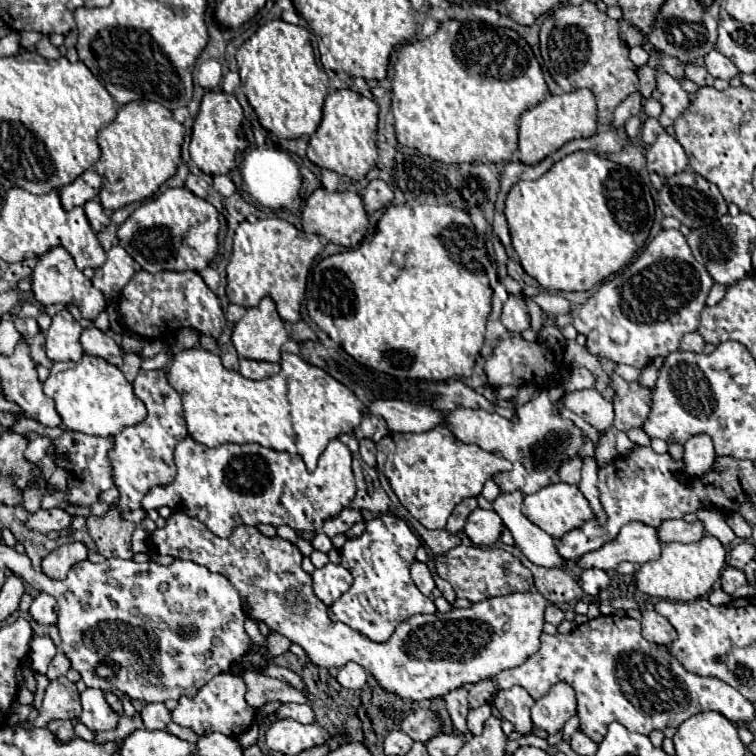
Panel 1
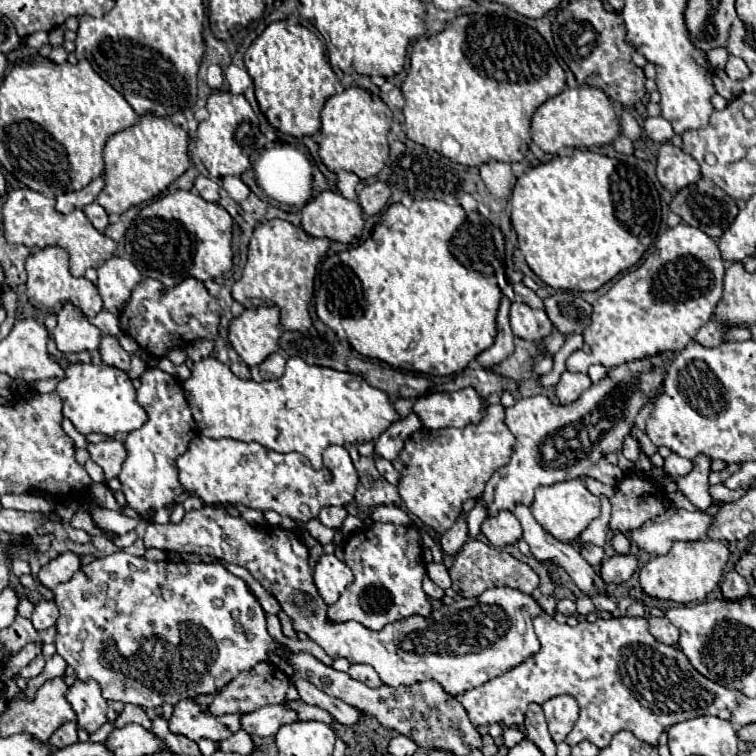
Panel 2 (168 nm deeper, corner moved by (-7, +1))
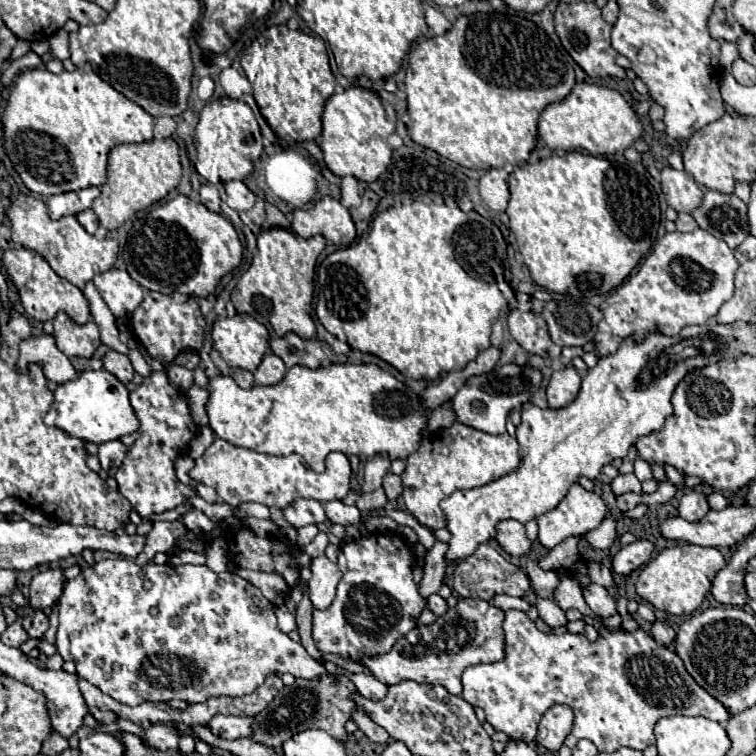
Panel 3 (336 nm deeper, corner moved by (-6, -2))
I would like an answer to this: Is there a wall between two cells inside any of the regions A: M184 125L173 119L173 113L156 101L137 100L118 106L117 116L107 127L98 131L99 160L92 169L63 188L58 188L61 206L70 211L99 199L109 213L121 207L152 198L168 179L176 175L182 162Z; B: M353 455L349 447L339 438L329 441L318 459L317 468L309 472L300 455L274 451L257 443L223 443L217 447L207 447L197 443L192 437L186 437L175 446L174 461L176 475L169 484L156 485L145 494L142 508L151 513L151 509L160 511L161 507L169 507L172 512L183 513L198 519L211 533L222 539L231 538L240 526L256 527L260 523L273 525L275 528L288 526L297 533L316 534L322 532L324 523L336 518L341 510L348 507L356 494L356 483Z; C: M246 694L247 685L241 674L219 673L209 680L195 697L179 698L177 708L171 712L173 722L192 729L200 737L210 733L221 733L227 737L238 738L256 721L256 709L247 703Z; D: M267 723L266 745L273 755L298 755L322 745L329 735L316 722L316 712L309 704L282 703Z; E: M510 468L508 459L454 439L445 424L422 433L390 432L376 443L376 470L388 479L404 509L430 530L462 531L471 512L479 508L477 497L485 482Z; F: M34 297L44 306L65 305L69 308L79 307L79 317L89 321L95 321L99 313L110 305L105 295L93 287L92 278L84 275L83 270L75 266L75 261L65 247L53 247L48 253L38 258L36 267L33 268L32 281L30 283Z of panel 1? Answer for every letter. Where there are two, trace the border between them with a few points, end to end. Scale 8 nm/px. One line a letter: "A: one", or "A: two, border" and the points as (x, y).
A: two, border (92, 167), (103, 180), (97, 195), (98, 198)
B: one
C: one
D: two, border (273, 718), (288, 717), (303, 723), (316, 722)
E: two, border (476, 497), (466, 496), (463, 498), (448, 516), (446, 527)
F: one

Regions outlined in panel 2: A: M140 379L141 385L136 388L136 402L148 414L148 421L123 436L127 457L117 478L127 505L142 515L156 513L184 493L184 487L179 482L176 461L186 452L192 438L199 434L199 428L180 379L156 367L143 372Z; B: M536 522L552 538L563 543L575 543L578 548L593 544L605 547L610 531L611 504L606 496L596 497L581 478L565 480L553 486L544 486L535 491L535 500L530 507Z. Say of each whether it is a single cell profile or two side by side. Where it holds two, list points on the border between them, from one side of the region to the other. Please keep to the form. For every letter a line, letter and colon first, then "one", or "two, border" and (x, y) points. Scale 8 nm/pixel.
A: one
B: two, border (599, 497), (599, 514), (579, 534), (575, 543)

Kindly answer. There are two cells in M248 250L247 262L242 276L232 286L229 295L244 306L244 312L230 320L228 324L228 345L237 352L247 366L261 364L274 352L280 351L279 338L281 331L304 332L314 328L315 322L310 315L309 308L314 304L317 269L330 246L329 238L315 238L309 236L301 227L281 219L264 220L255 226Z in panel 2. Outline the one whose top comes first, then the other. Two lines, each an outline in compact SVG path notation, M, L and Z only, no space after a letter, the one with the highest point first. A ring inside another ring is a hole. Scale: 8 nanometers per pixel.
M281 219L264 220L255 226L248 250L247 262L242 276L232 286L229 295L244 306L245 309L258 308L258 306L275 306L280 312L280 327L283 331L304 332L314 328L315 322L310 315L309 308L314 304L317 269L323 259L327 257L326 251L330 246L329 238L315 238L309 236L301 227Z
M275 306L244 309L244 312L230 320L227 328L228 345L237 352L247 366L261 364L274 352L280 351L279 338L281 335L280 312Z

